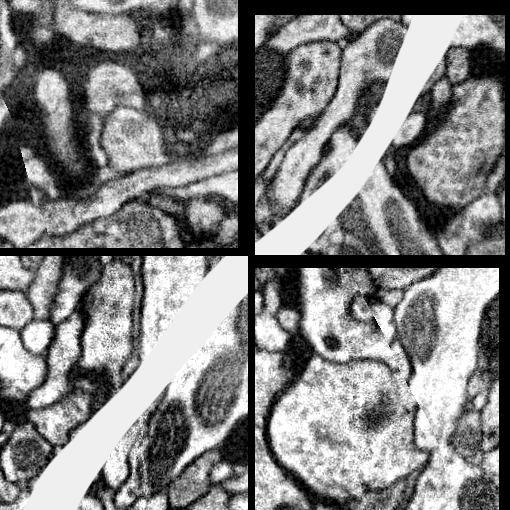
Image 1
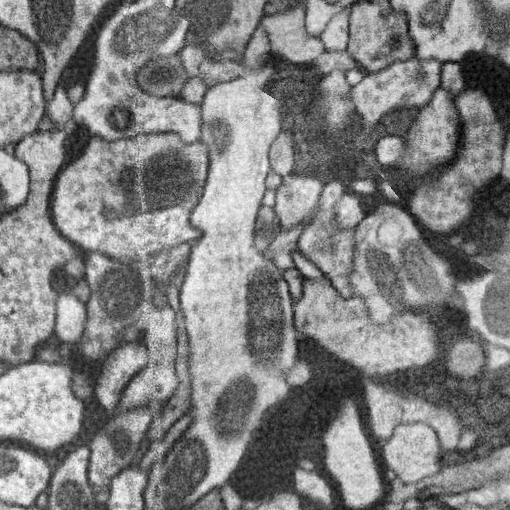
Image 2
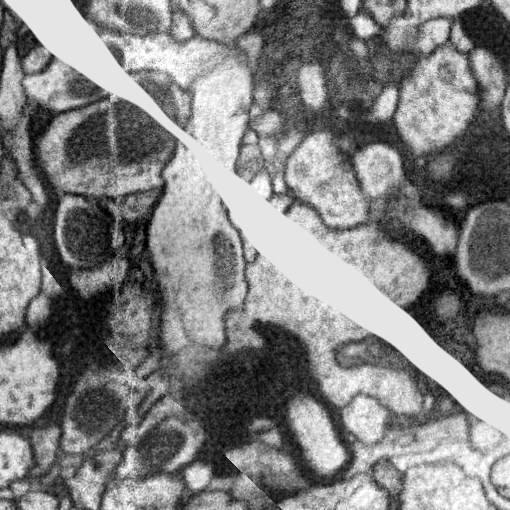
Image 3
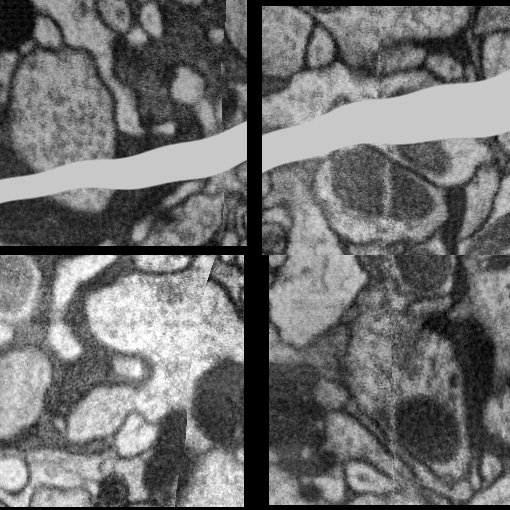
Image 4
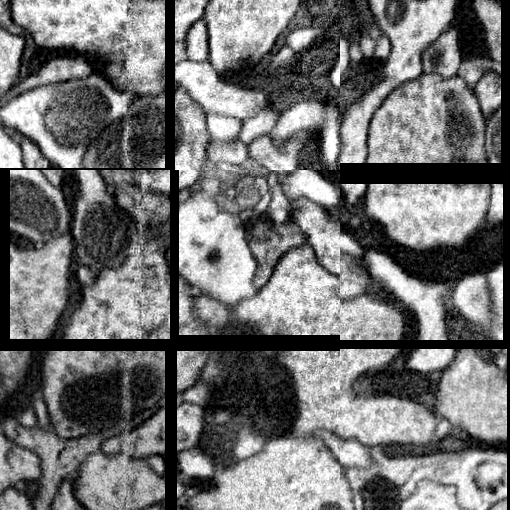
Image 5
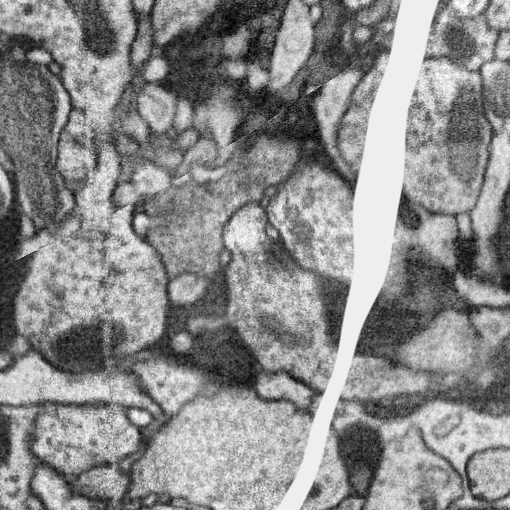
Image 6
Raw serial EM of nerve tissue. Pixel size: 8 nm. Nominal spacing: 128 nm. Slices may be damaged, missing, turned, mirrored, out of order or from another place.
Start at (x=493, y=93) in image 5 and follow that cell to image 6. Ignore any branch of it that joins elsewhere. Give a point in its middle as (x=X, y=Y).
(x=506, y=49)

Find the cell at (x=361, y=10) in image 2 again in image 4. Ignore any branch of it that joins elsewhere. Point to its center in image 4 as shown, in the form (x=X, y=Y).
(x=109, y=4)

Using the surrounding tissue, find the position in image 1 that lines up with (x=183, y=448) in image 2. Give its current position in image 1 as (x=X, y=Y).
(x=166, y=418)

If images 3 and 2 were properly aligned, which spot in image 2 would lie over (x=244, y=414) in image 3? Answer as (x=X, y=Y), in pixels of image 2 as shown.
(x=285, y=449)

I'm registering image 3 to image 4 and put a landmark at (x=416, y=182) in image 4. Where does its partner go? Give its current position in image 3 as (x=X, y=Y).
(x=80, y=121)

